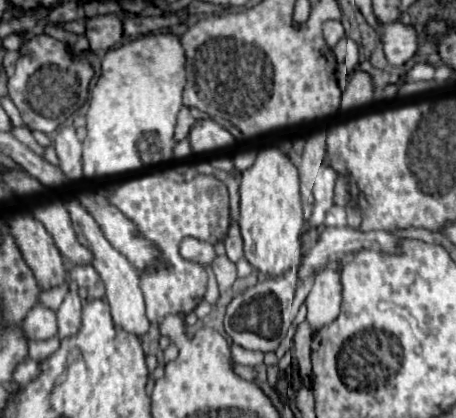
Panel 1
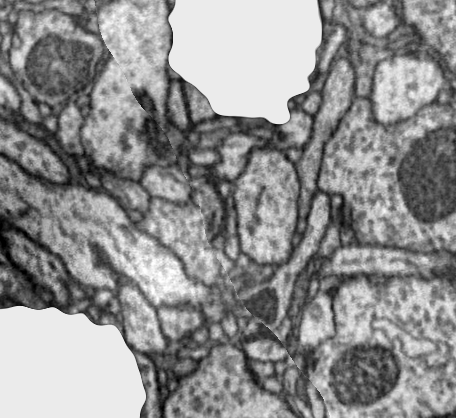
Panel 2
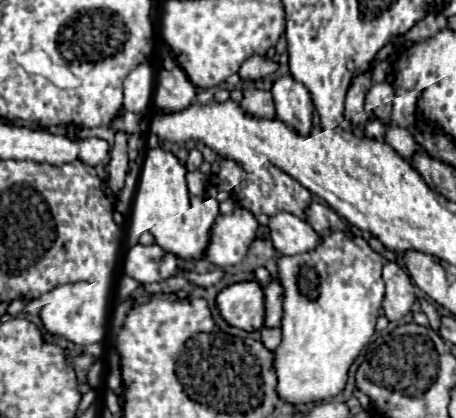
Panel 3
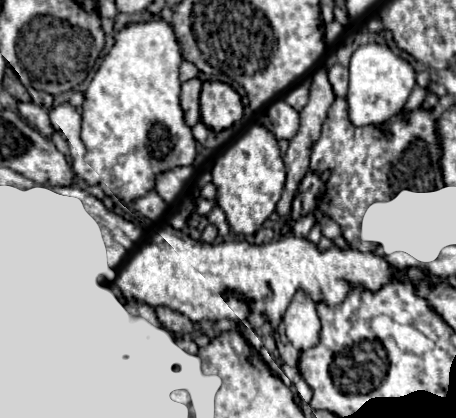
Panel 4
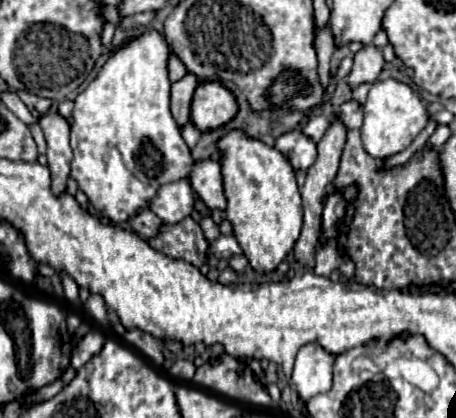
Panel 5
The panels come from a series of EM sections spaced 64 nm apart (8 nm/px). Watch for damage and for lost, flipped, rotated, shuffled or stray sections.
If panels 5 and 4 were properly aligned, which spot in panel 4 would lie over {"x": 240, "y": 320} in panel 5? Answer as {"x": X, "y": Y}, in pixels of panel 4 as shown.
{"x": 222, "y": 275}

